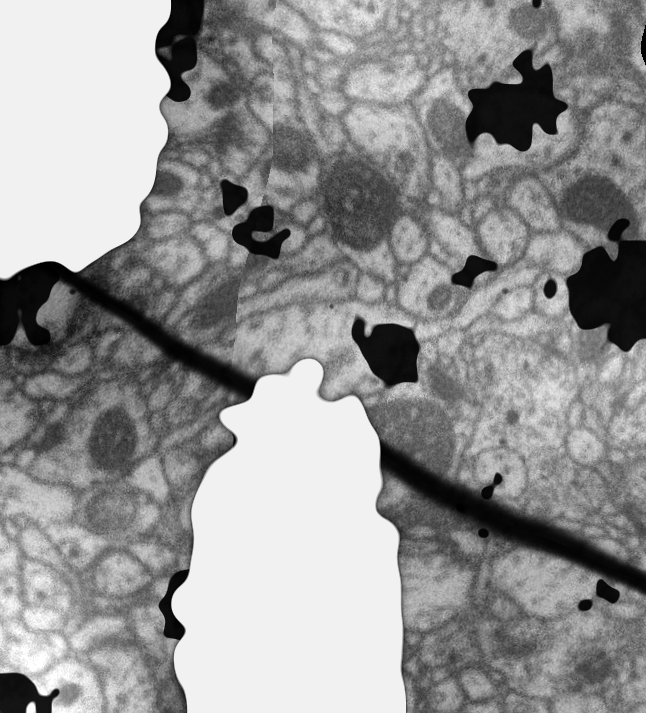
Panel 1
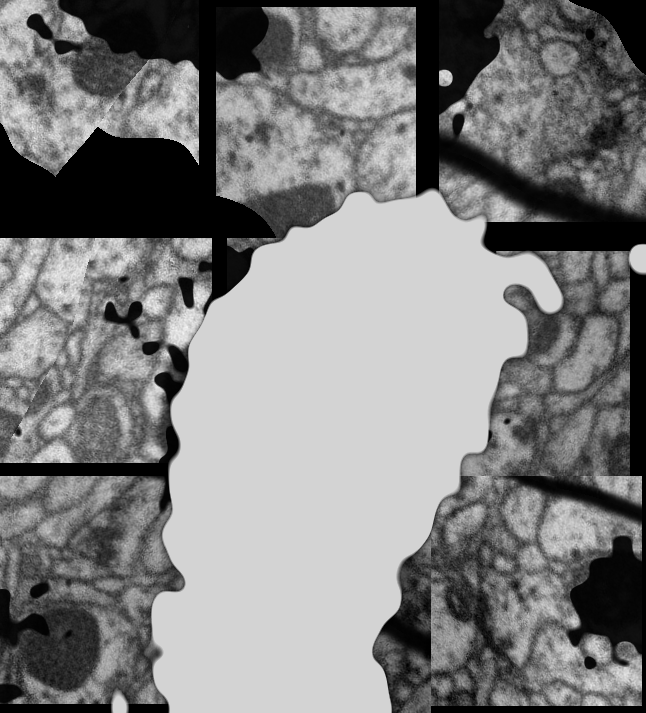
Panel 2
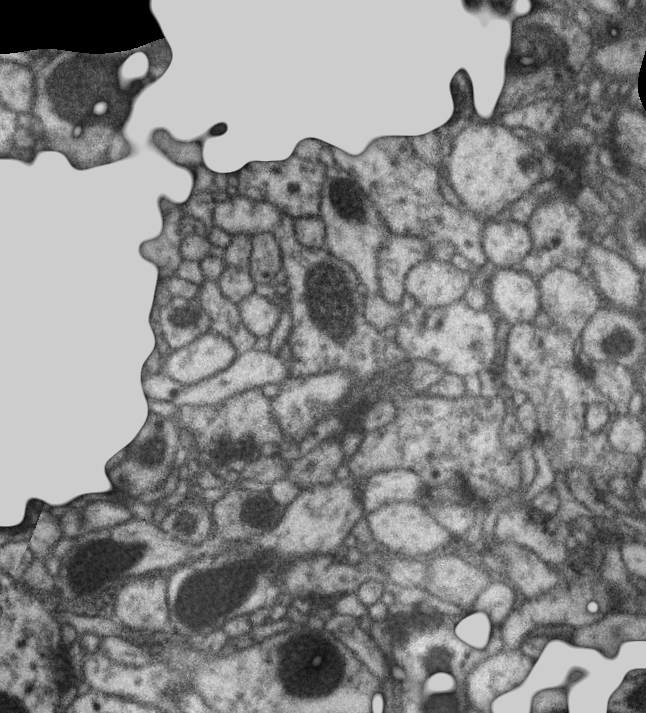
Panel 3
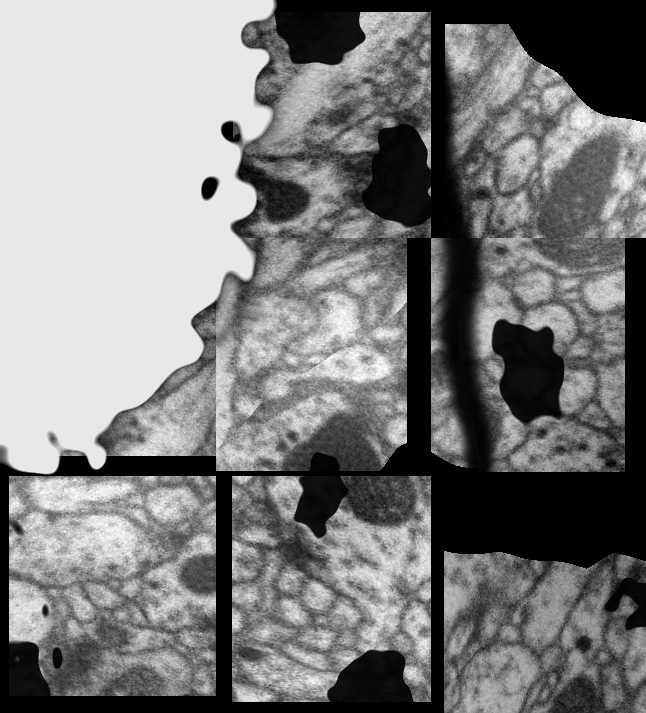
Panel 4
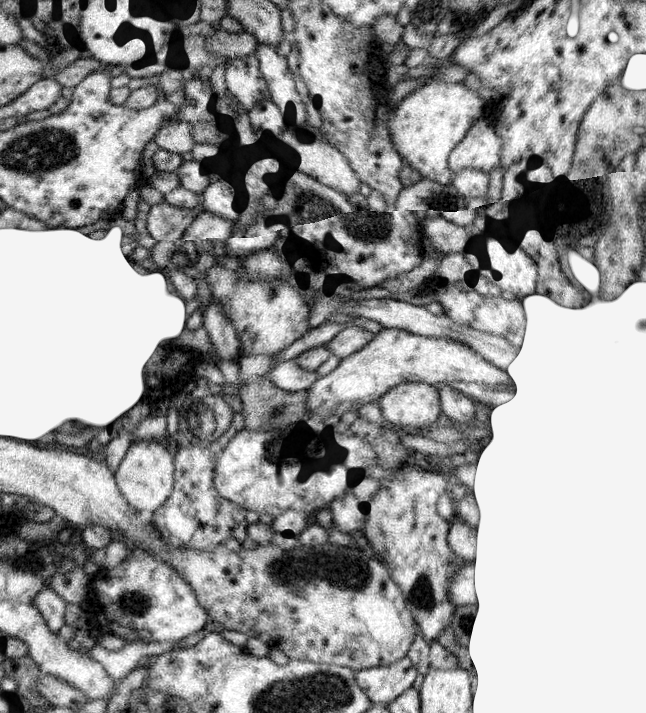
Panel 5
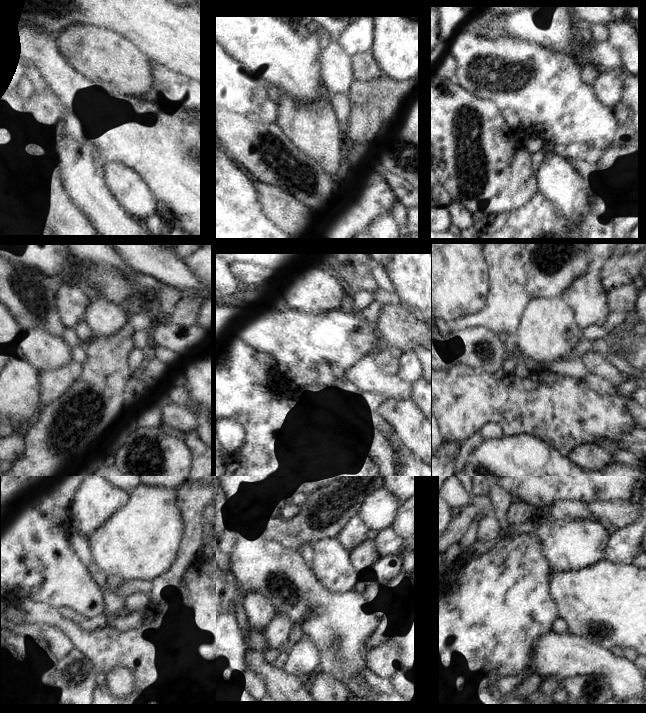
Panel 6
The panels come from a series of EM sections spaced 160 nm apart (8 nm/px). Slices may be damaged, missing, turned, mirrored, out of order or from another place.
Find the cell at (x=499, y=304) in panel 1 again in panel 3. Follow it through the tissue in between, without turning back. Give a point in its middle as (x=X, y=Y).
(x=514, y=294)

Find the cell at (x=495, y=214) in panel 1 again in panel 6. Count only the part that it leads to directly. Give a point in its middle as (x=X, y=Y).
(x=95, y=499)

